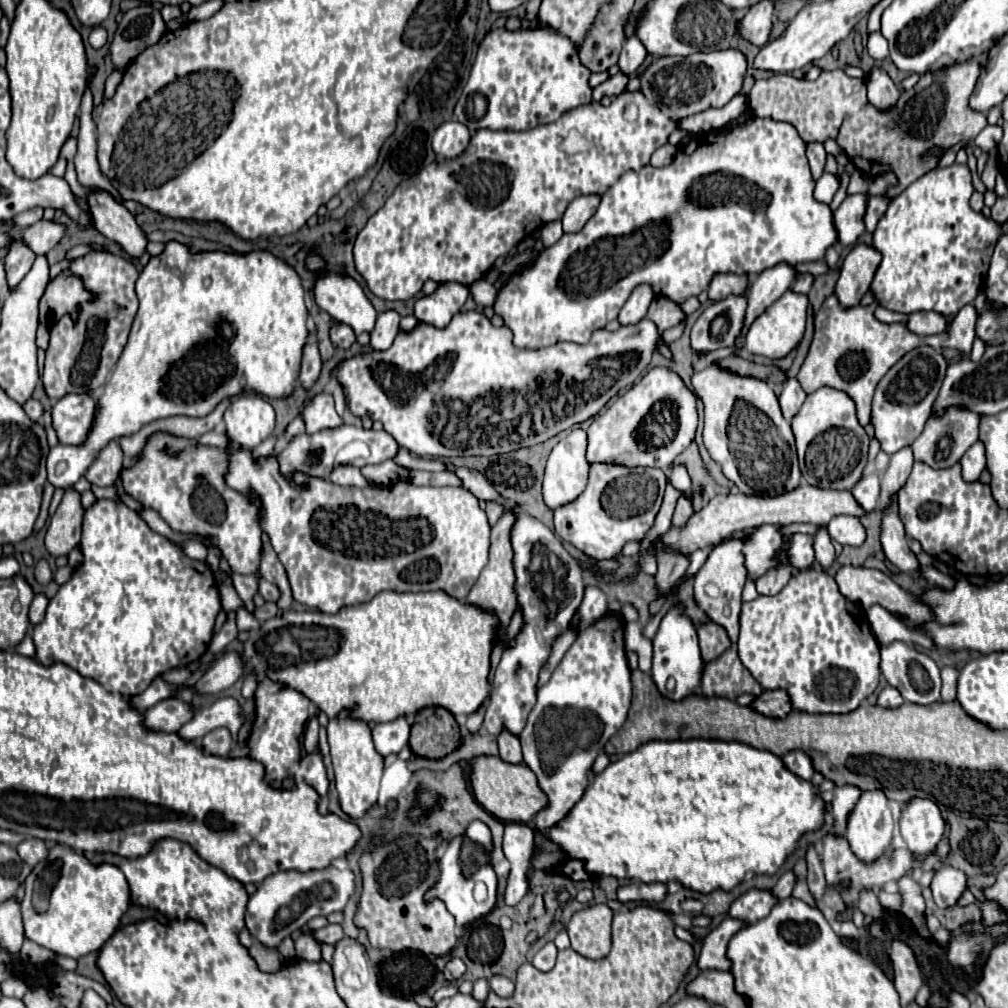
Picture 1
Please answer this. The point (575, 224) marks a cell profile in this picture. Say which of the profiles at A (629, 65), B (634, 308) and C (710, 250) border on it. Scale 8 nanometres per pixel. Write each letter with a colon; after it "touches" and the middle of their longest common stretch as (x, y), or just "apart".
A: apart
B: apart
C: touches (587, 220)

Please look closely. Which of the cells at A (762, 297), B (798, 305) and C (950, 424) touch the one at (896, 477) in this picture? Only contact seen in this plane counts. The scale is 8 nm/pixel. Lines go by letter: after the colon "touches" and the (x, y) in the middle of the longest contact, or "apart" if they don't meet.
A: apart
B: apart
C: touches (912, 454)

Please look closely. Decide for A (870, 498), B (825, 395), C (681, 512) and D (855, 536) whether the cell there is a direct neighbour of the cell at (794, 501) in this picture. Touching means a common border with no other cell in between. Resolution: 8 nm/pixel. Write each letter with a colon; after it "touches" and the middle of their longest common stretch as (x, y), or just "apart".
A: touches (858, 501)
B: touches (824, 487)
C: touches (683, 522)
D: touches (840, 515)

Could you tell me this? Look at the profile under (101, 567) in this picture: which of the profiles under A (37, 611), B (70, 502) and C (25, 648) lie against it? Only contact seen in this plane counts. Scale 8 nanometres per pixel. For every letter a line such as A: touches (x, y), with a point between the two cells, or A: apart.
A: touches (43, 616)
B: touches (81, 528)
C: touches (33, 645)

